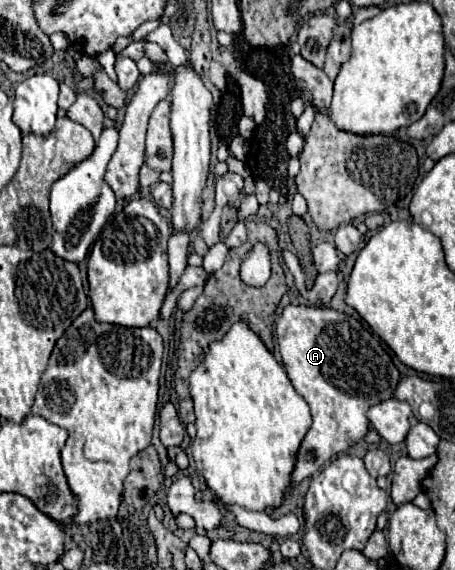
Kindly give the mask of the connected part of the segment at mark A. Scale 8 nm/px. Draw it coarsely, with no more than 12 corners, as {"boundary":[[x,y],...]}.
{"boundary":[[289,304],[275,334],[313,424],[291,494],[367,434],[399,370],[369,326]]}

